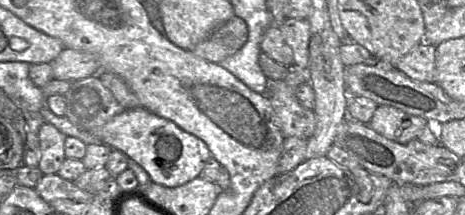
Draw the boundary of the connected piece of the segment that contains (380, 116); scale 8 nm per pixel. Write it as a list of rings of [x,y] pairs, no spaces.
[[[378,106],[368,122],[370,128],[384,137],[400,144],[406,144],[418,137],[428,120],[410,115],[392,106]]]

